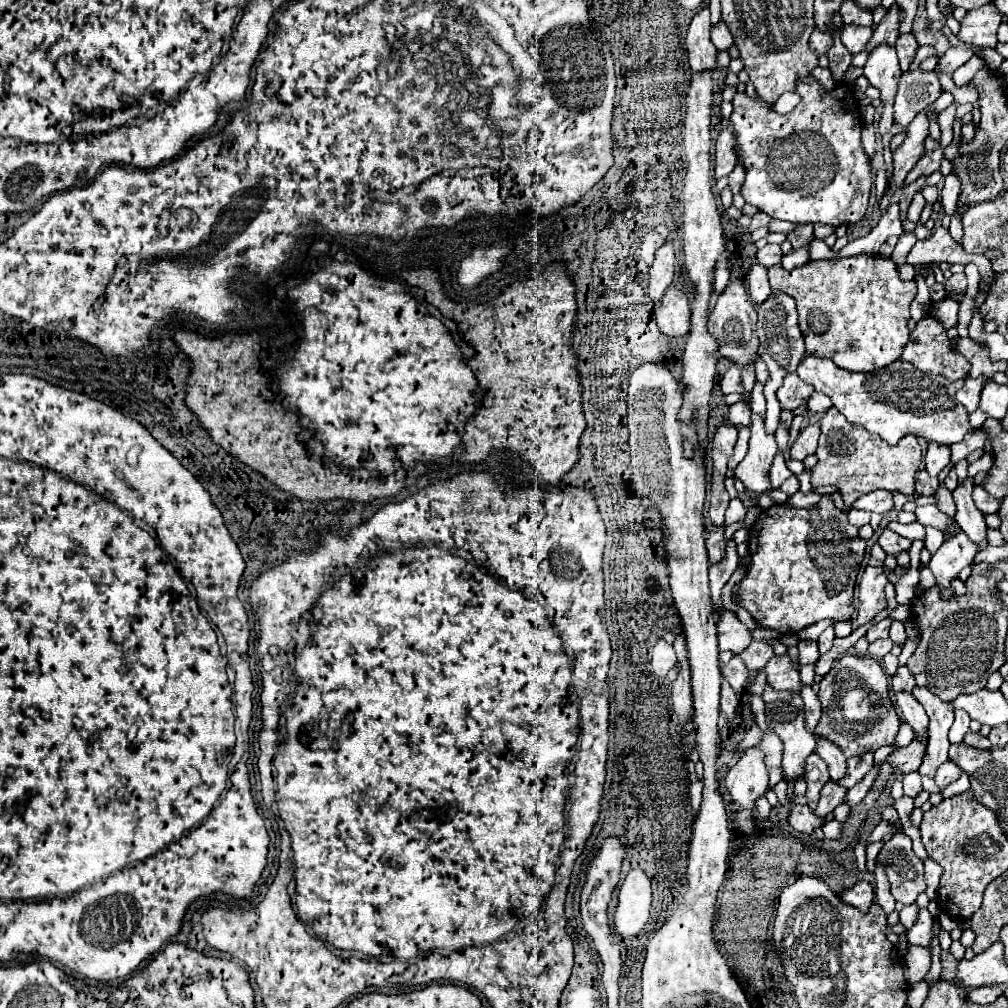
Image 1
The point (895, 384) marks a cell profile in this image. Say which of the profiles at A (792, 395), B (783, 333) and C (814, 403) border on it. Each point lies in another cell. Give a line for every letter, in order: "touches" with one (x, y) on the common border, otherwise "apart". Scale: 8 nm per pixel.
A: touches (804, 382)
B: touches (799, 363)
C: touches (826, 395)

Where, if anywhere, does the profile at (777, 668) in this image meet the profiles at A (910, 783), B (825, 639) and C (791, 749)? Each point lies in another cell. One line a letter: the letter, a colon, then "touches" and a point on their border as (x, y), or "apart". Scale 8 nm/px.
A: apart
B: apart
C: touches (782, 690)

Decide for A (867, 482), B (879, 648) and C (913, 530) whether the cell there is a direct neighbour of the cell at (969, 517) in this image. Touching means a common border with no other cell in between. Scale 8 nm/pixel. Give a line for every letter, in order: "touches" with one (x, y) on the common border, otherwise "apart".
A: apart
B: apart
C: apart

